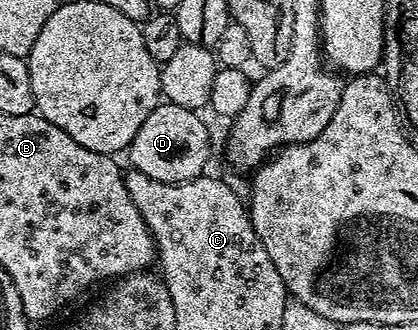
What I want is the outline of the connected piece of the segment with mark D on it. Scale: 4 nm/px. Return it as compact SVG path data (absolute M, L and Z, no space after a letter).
M161 101L154 112L146 116L142 128L138 128L134 140L128 145L126 157L132 161L131 169L146 172L146 176L163 182L185 182L201 177L205 173L208 153L212 150L212 138L208 135L207 124L200 117L195 110Z

